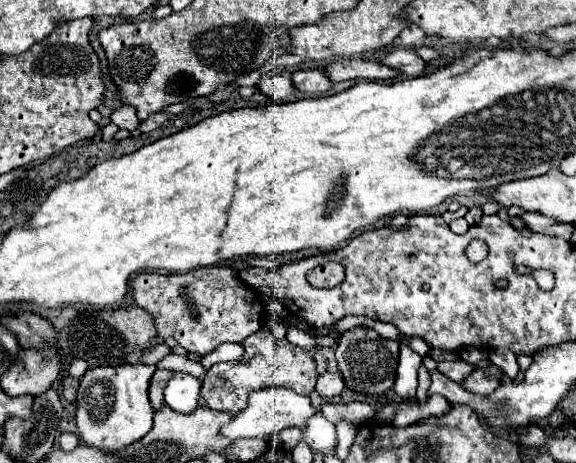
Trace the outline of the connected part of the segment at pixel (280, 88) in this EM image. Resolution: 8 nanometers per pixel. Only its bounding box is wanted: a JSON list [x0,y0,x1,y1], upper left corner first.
[257,73,295,101]

